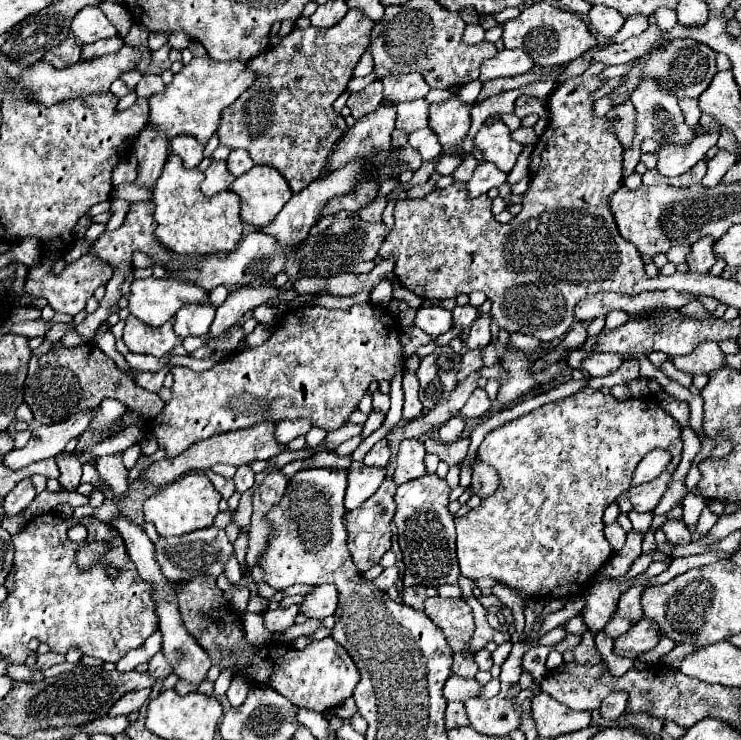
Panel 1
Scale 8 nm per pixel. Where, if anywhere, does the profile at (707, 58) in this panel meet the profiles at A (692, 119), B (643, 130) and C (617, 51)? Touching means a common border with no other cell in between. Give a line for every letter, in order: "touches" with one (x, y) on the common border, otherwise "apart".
A: touches (688, 97)
B: touches (657, 83)
C: touches (646, 53)

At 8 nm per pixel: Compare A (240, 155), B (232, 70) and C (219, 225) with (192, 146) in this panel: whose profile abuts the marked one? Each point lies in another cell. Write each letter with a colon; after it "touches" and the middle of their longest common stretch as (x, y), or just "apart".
A: apart
B: touches (190, 136)
C: touches (182, 161)

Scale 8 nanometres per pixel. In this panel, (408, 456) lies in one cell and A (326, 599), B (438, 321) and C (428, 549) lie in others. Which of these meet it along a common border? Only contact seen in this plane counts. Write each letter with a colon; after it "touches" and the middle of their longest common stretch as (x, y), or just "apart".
A: apart
B: apart
C: touches (412, 479)

